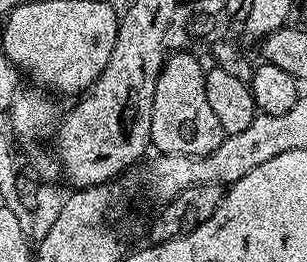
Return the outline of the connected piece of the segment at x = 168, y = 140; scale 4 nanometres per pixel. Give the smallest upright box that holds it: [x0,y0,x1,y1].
[151,52,224,156]

